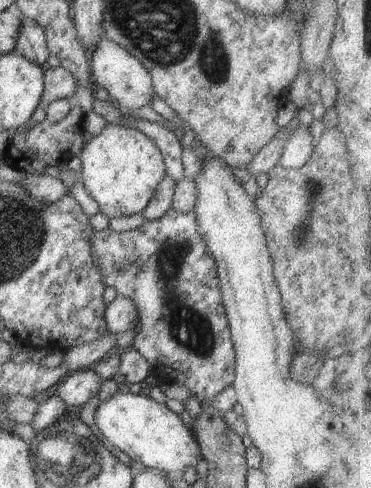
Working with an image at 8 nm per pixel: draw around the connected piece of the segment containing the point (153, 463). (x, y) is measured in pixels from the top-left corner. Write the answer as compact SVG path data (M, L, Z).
M117 392L107 400L101 400L94 410L96 427L106 445L115 446L130 460L141 463L150 470L182 472L202 458L193 429L183 424L180 415L169 410L164 403L157 403L148 396L129 392Z

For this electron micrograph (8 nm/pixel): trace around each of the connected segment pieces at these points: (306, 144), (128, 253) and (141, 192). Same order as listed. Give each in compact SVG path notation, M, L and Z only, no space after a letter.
M297 126L286 140L276 164L286 169L301 168L309 160L312 153L311 138L312 136L305 126Z
M169 208L169 210L166 213L163 213L163 216L160 216L157 220L143 220L141 226L137 229L122 231L120 233L116 233L110 229L94 230L90 236L90 251L92 259L102 276L104 286L112 286L116 290L117 295L130 298L136 306L138 323L133 330L135 336L131 344L131 349L135 349L143 356L143 358L145 358L145 360L147 360L147 362L149 362L151 365L151 372L156 377L163 378L164 382L171 383L176 381L177 383L182 384L189 390L191 396L196 397L201 401L202 399L210 399L212 396L220 393L225 387L232 384L234 379L235 357L225 309L221 302L216 264L211 253L206 249L203 238L201 238L201 235L198 233L195 217L192 210L188 213L178 213Z
M108 121L99 135L87 137L78 157L86 192L97 202L98 210L109 219L142 212L166 174L155 143L136 129L121 126L115 121Z

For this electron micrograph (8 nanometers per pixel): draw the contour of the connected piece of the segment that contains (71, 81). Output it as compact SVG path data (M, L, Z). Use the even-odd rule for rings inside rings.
M44 67L44 87L39 99L39 107L43 109L55 99L66 99L74 96L78 84L75 77L65 68Z

